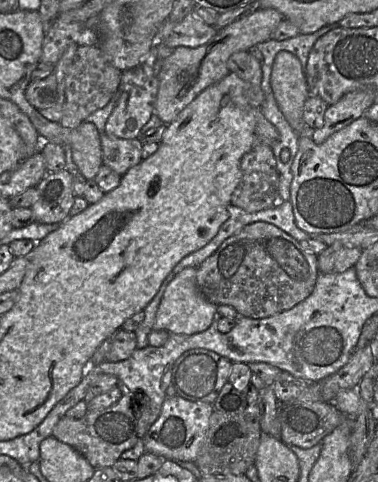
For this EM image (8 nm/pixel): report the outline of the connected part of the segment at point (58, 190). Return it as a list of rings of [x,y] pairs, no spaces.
[[[67,169],[48,172],[37,185],[38,196],[31,206],[34,221],[61,224],[74,204],[73,173]]]

